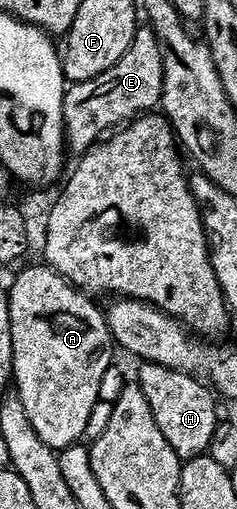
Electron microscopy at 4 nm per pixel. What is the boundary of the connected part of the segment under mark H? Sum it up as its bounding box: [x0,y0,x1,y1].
[138,362,218,461]

